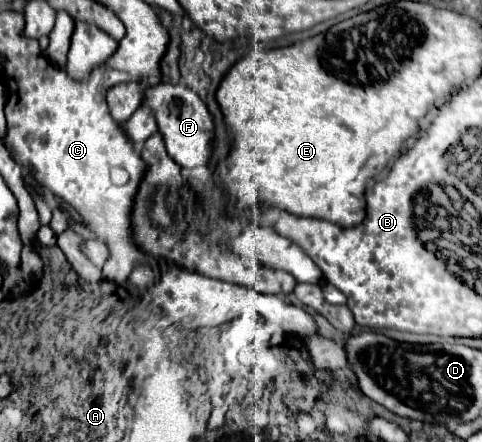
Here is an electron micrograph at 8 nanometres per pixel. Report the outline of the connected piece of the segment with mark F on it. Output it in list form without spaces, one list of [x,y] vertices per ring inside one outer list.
[[[158,84],[146,92],[146,104],[154,110],[158,130],[164,136],[166,150],[174,162],[184,168],[208,166],[214,142],[214,118],[202,98],[184,84]]]

